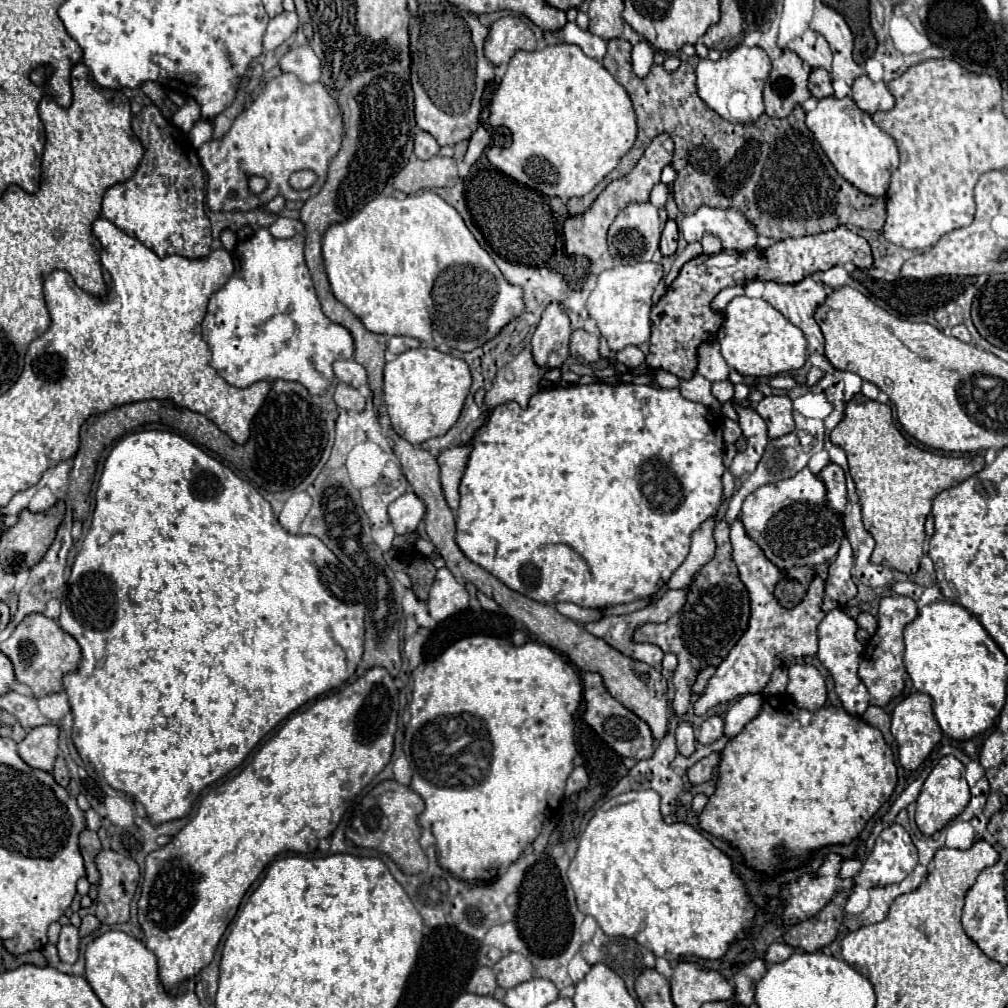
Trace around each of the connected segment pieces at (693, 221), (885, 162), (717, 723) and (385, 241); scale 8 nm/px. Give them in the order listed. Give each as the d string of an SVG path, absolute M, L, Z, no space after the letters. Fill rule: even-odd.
M701 206L695 214L685 216L681 224L681 232L687 242L701 242L705 234L711 234L721 240L723 250L733 252L747 252L747 250L759 250L765 254L767 248L759 246L759 234L757 228L745 218L741 210L735 208L711 208Z
M827 96L819 100L815 110L807 112L807 126L839 176L869 196L885 196L889 176L899 166L899 152L895 140L885 134L867 112L859 110L851 98Z
M711 716L703 722L697 740L701 744L713 744L715 740L719 740L723 736L723 720L719 716Z
M427 190L427 192L421 192L421 194L413 194L413 196L407 196L405 200L399 200L399 198L385 198L385 196L379 196L375 200L371 200L359 214L355 214L353 218L345 220L345 222L337 222L333 226L327 228L327 232L322 238L322 256L325 271L329 282L331 282L331 290L335 294L335 298L345 304L353 316L357 316L363 326L369 330L369 332L377 332L377 334L385 334L385 336L413 336L413 338L419 338L423 342L433 342L435 346L439 344L445 344L449 348L455 348L455 350L461 350L461 352L469 352L477 346L481 346L483 342L491 340L493 336L499 334L499 330L515 316L521 314L523 310L523 296L521 296L521 288L517 286L511 286L505 282L505 278L501 276L499 268L493 264L493 258L477 244L477 240L473 238L473 234L469 232L469 228L465 226L465 222L461 220L459 212L449 206L443 198L439 198L435 192Z

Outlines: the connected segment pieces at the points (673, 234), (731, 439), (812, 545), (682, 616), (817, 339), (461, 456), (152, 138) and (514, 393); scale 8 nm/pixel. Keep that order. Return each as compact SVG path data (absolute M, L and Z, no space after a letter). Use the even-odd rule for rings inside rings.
M667 220L663 226L663 234L661 234L661 254L663 256L673 256L677 250L677 236L679 236L679 228L675 220Z
M723 425L723 439L726 444L735 443L742 437L739 425Z
M803 468L793 478L765 484L749 494L743 502L741 520L747 534L777 568L815 566L833 560L845 538L841 514L827 506L825 482L809 468Z
M725 520L717 522L715 526L715 542L717 542L717 552L713 558L715 562L711 560L709 564L705 564L699 570L699 574L693 578L685 606L665 624L649 622L641 624L633 632L635 642L649 642L659 646L663 652L673 652L677 656L679 664L677 670L673 672L673 684L675 684L673 708L677 716L685 714L685 706L689 704L689 690L697 680L699 670L707 666L719 666L749 626L749 616L751 616L749 592L741 584L737 568L731 560L729 524Z
M805 276L797 284L777 284L773 280L765 282L763 298L777 308L791 324L801 328L809 342L809 350L823 354L823 336L813 320L813 312L821 300L825 300L827 292L821 282L813 280L813 276Z
M455 446L449 450L443 450L437 458L439 466L441 466L441 486L443 486L443 494L447 504L451 506L451 510L457 510L459 506L459 480L463 476L465 464L469 458L469 446Z
M155 104L145 106L133 118L133 132L145 148L143 160L133 178L105 192L102 216L161 258L169 254L181 254L185 258L209 256L211 224L205 214L205 172L191 142Z
M523 348L497 372L491 390L485 394L487 408L495 408L497 404L505 404L511 400L525 408L529 398L539 390L541 378L543 372L535 364L531 350Z

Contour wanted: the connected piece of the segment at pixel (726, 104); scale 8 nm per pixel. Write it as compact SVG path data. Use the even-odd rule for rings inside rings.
M737 46L729 54L721 56L717 62L709 58L701 58L695 66L697 76L697 94L699 98L715 110L721 118L737 124L755 122L763 114L763 84L771 72L771 60L763 48L749 48L749 46Z

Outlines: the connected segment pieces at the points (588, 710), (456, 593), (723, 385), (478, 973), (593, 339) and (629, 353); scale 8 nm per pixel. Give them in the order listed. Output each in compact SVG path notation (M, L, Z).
M585 672L583 674L583 698L585 698L585 714L583 720L597 732L601 740L605 740L619 756L645 760L653 754L653 736L649 726L639 720L633 712L629 712L625 706L621 706L615 698L609 696L609 692L603 686L603 678L597 672Z
M441 568L441 570L437 570L435 582L429 590L427 606L429 606L429 614L437 622L443 622L451 614L465 610L469 606L469 594L467 594L465 586L461 582L457 582L447 568Z
M723 380L723 382L713 382L711 390L713 390L713 396L715 396L721 404L725 404L725 402L733 400L733 384L731 384L729 380Z
M481 966L473 972L467 990L473 994L493 994L497 988L497 980L495 980L495 972L489 966Z
M573 330L571 334L571 356L585 360L585 362L597 362L599 360L599 336L591 334L587 330Z
M625 346L623 350L615 352L613 358L617 362L621 362L623 366L627 366L629 370L633 370L633 368L637 368L637 366L641 366L645 362L645 356L643 356L643 352L637 346Z

